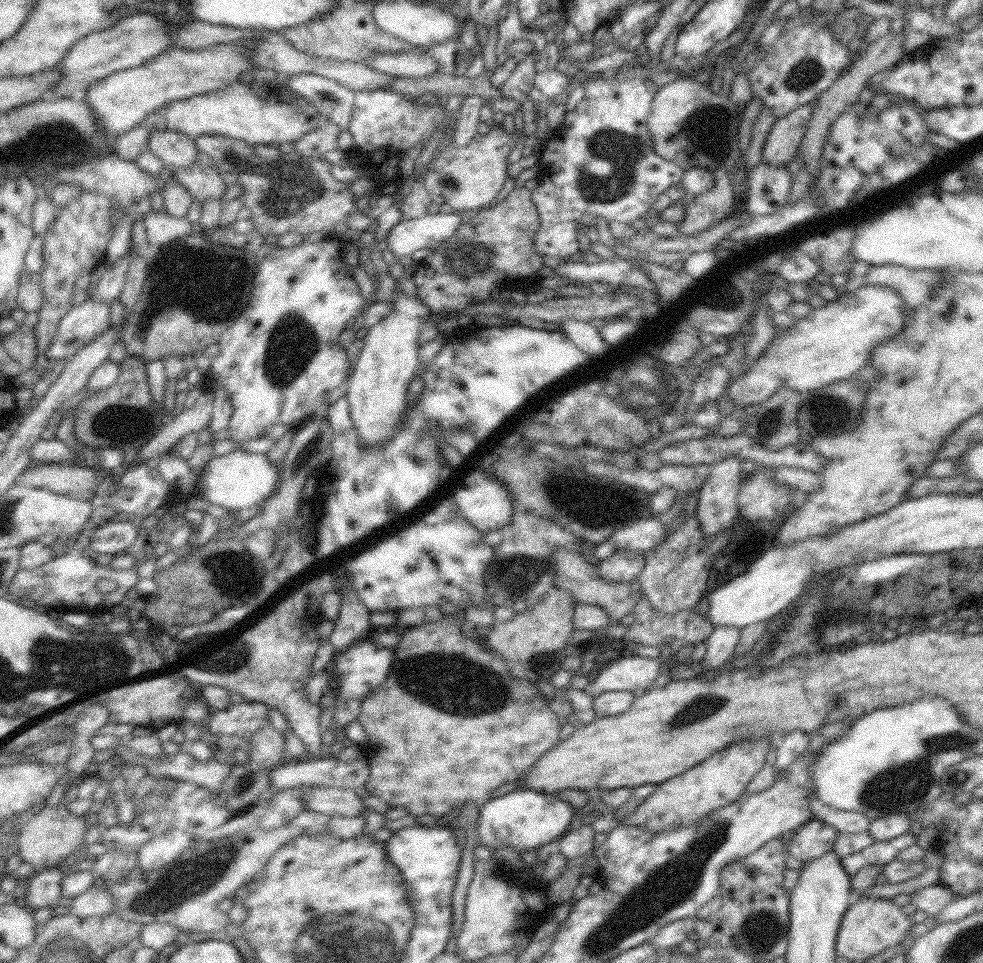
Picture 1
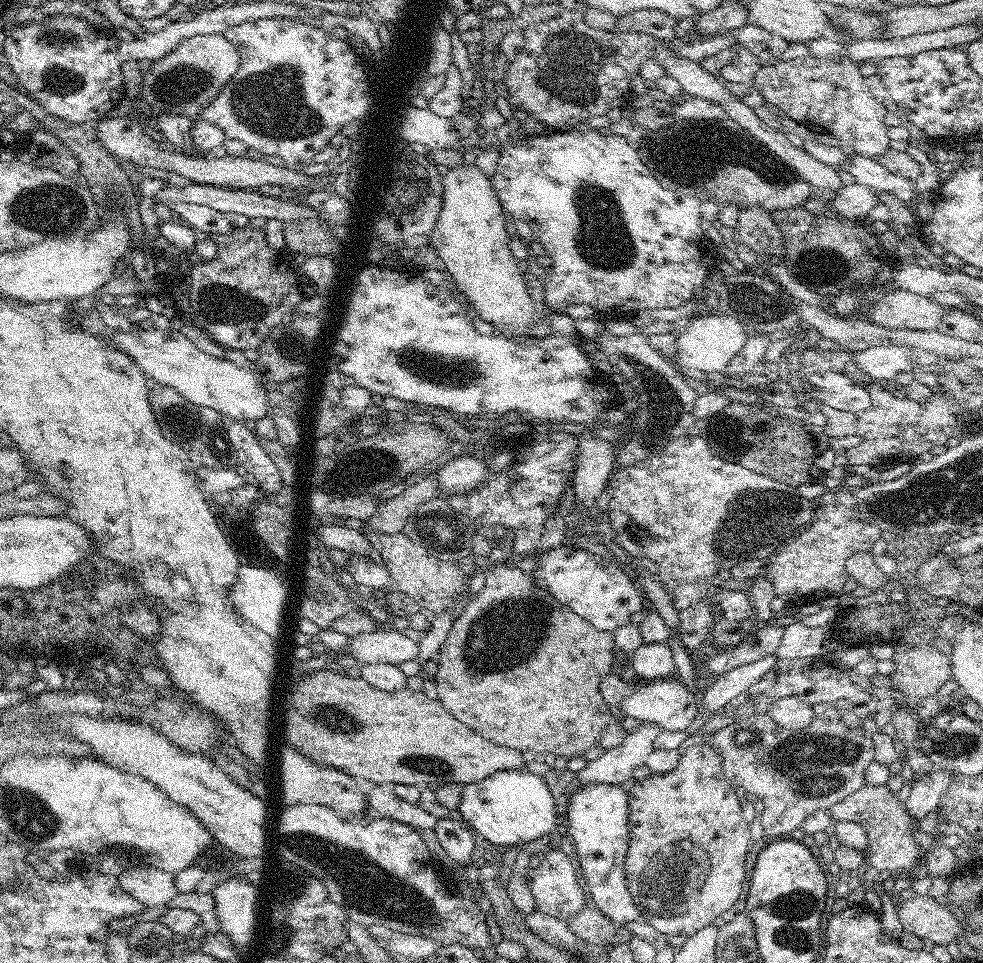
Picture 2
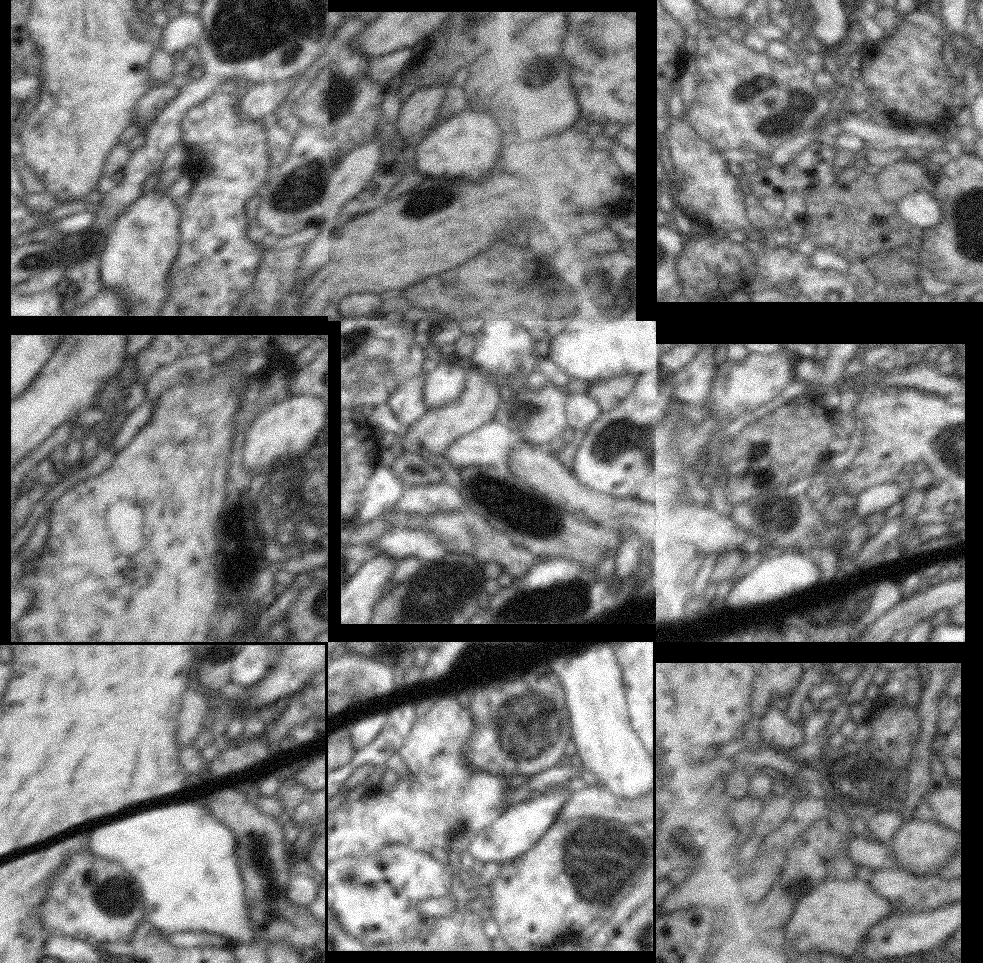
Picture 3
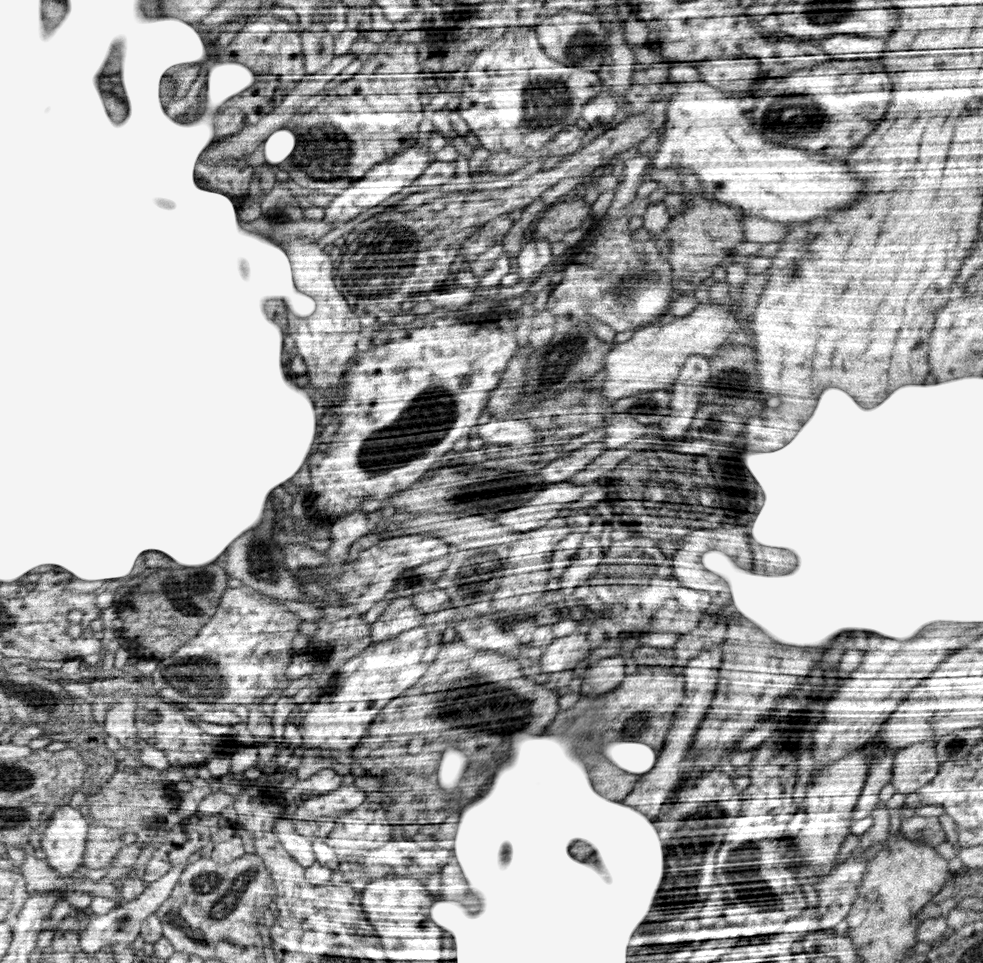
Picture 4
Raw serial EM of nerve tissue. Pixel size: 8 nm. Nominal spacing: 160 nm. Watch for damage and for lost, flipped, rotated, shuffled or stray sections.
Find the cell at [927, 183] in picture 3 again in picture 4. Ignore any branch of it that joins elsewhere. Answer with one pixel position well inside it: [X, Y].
[104, 844]

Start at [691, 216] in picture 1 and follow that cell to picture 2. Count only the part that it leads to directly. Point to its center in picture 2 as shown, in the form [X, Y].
[176, 128]

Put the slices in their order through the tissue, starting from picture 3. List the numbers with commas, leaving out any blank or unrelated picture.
3, 4, 2, 1

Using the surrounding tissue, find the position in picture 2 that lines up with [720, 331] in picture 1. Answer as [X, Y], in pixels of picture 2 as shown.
[234, 343]

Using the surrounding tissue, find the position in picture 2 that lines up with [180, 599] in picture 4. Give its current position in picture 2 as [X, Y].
[753, 435]

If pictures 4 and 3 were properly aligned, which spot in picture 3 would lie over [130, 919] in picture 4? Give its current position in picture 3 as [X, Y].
[847, 102]

